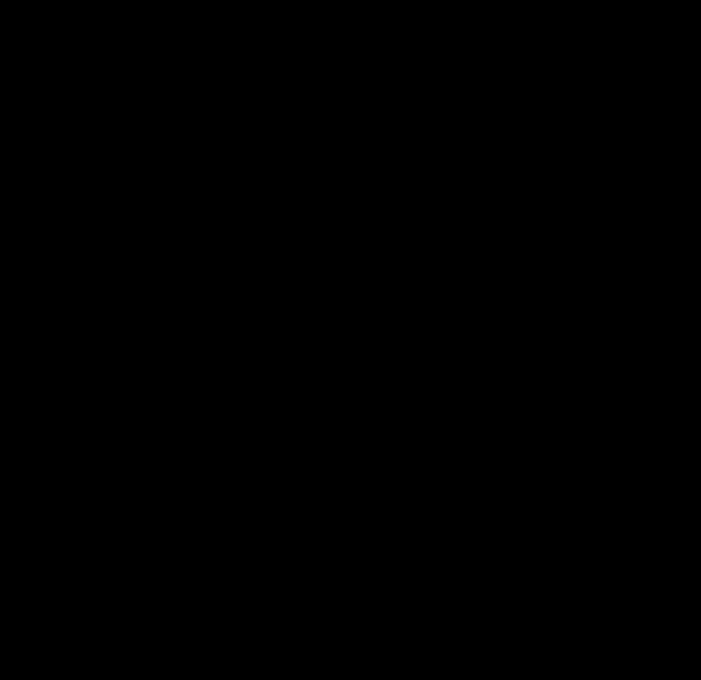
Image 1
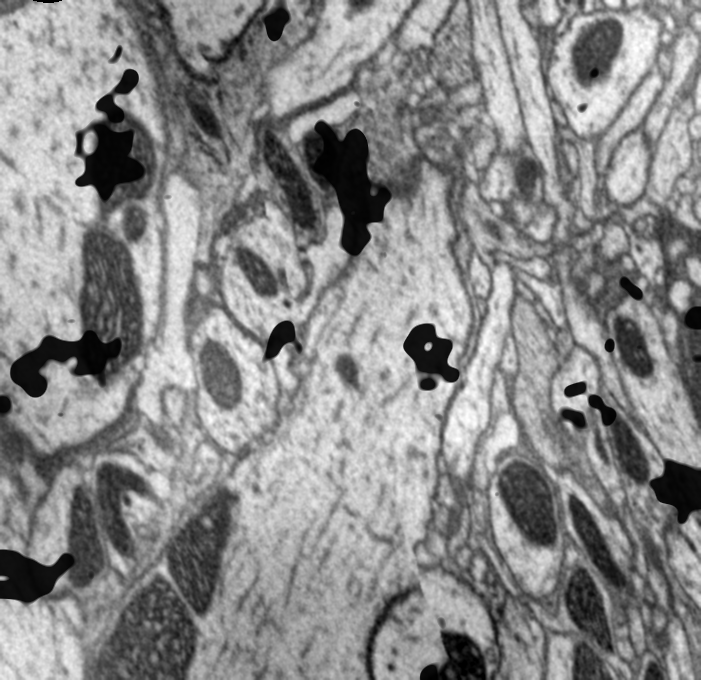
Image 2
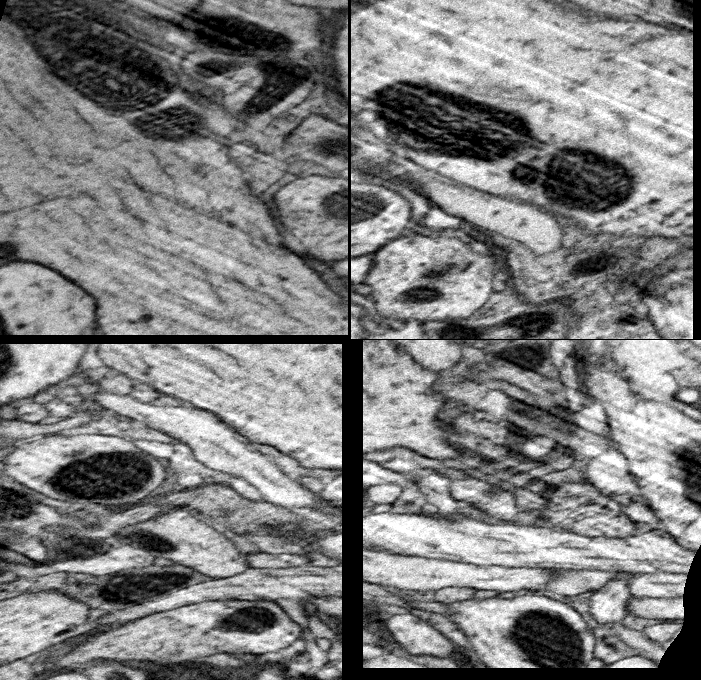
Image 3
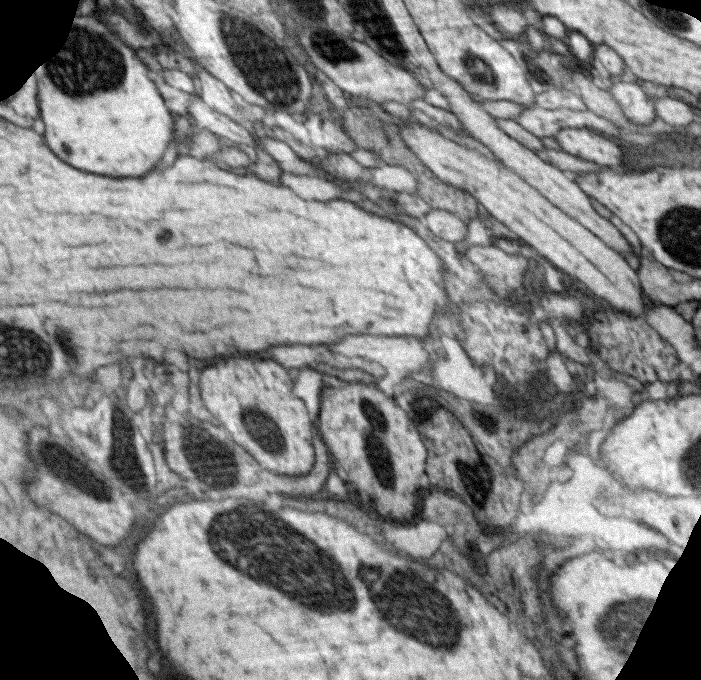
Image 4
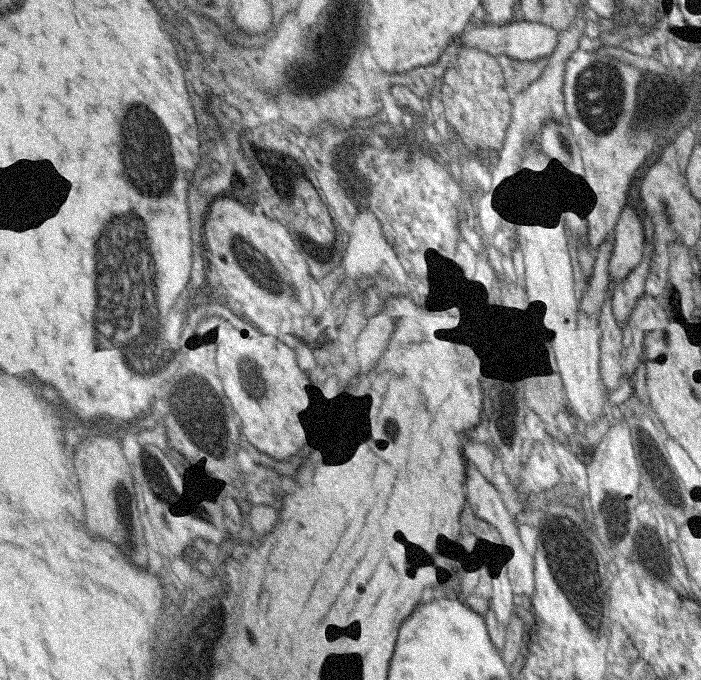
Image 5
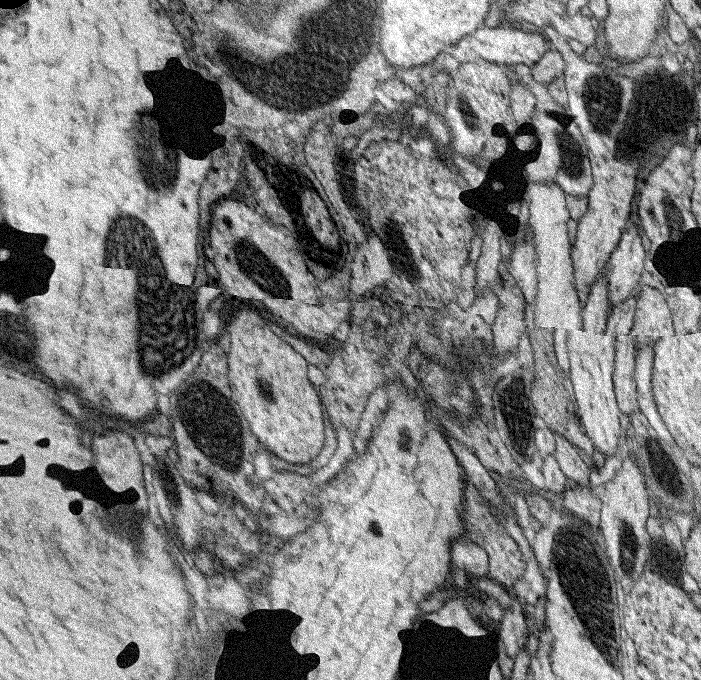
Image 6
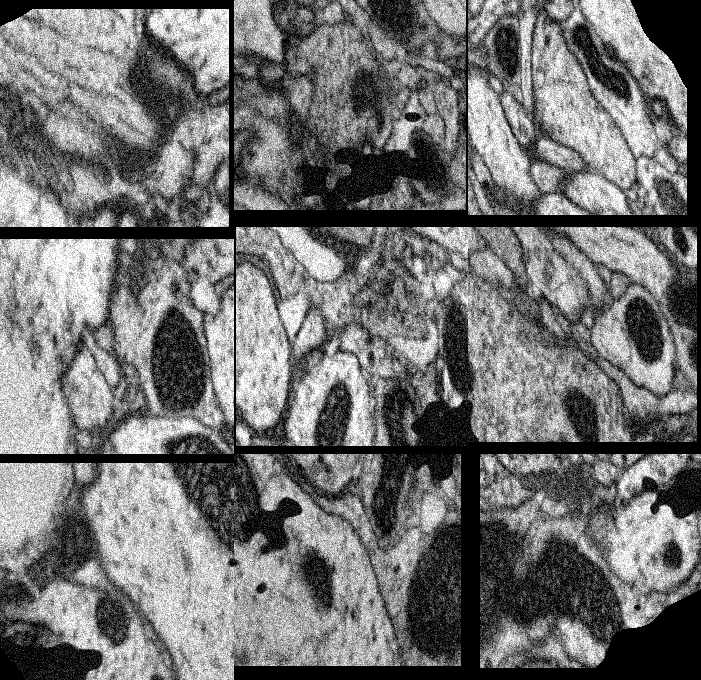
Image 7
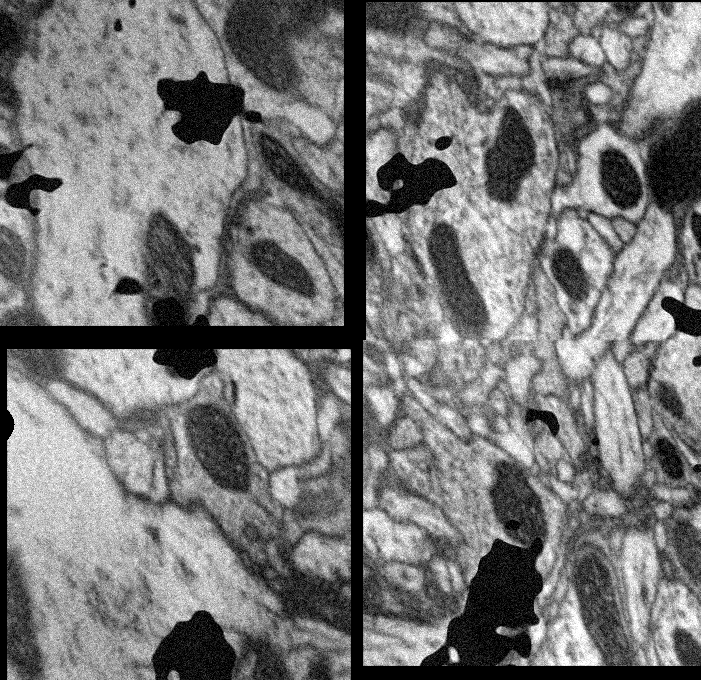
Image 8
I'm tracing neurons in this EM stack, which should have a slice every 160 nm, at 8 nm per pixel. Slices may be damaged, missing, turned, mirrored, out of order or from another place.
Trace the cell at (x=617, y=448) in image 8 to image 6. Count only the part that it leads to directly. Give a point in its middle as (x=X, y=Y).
(x=560, y=310)

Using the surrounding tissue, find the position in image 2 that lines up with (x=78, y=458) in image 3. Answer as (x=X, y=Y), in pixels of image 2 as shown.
(x=528, y=551)

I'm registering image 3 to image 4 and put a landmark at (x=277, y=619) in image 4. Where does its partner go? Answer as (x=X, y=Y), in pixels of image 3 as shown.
(x=486, y=88)

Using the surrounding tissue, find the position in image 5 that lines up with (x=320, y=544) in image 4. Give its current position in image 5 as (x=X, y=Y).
(x=145, y=269)

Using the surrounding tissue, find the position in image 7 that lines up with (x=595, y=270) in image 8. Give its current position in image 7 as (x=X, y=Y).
(x=573, y=253)

